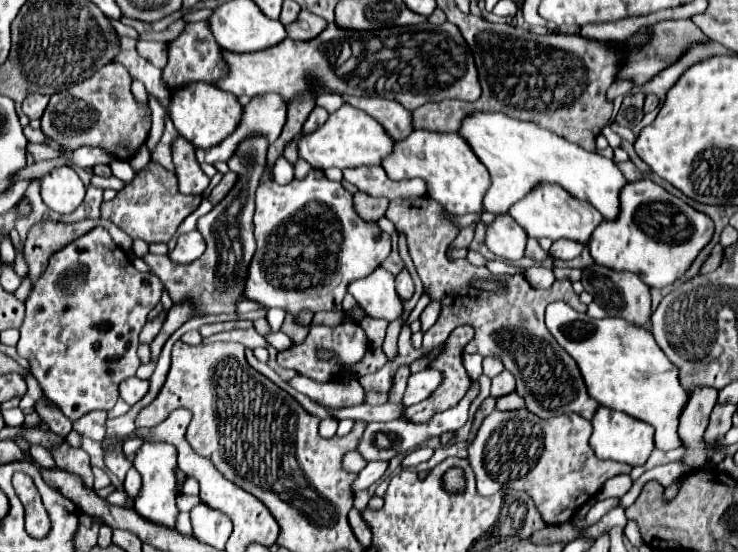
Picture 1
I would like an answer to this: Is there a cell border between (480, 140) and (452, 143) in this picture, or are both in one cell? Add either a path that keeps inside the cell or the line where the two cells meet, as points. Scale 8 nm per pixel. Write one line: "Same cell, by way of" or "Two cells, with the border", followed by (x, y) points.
Two cells, with the border (459, 133), (466, 139), (468, 145), (478, 156), (478, 159), (486, 166), (491, 177), (490, 188), (483, 198), (483, 212)

